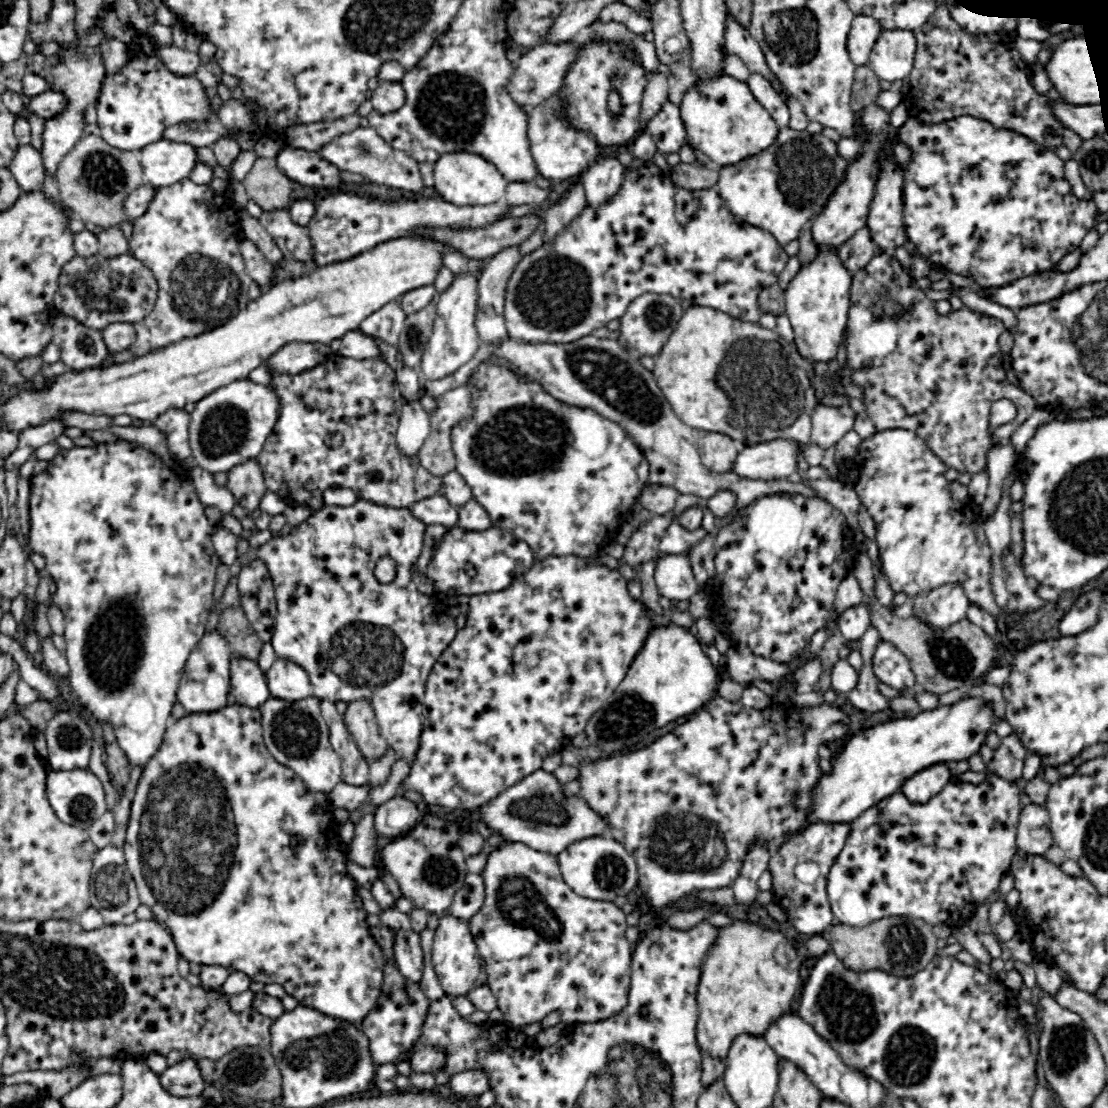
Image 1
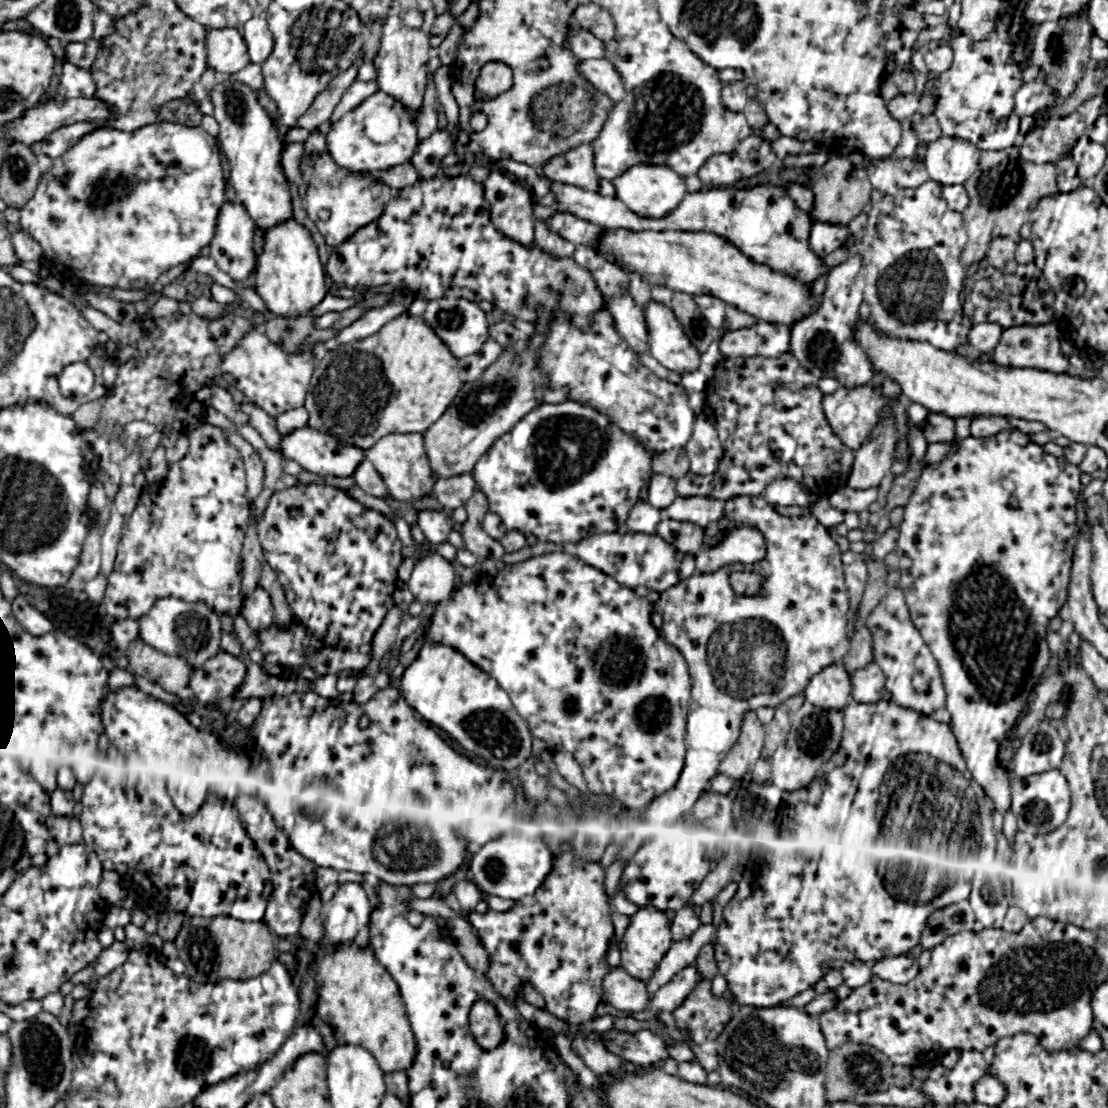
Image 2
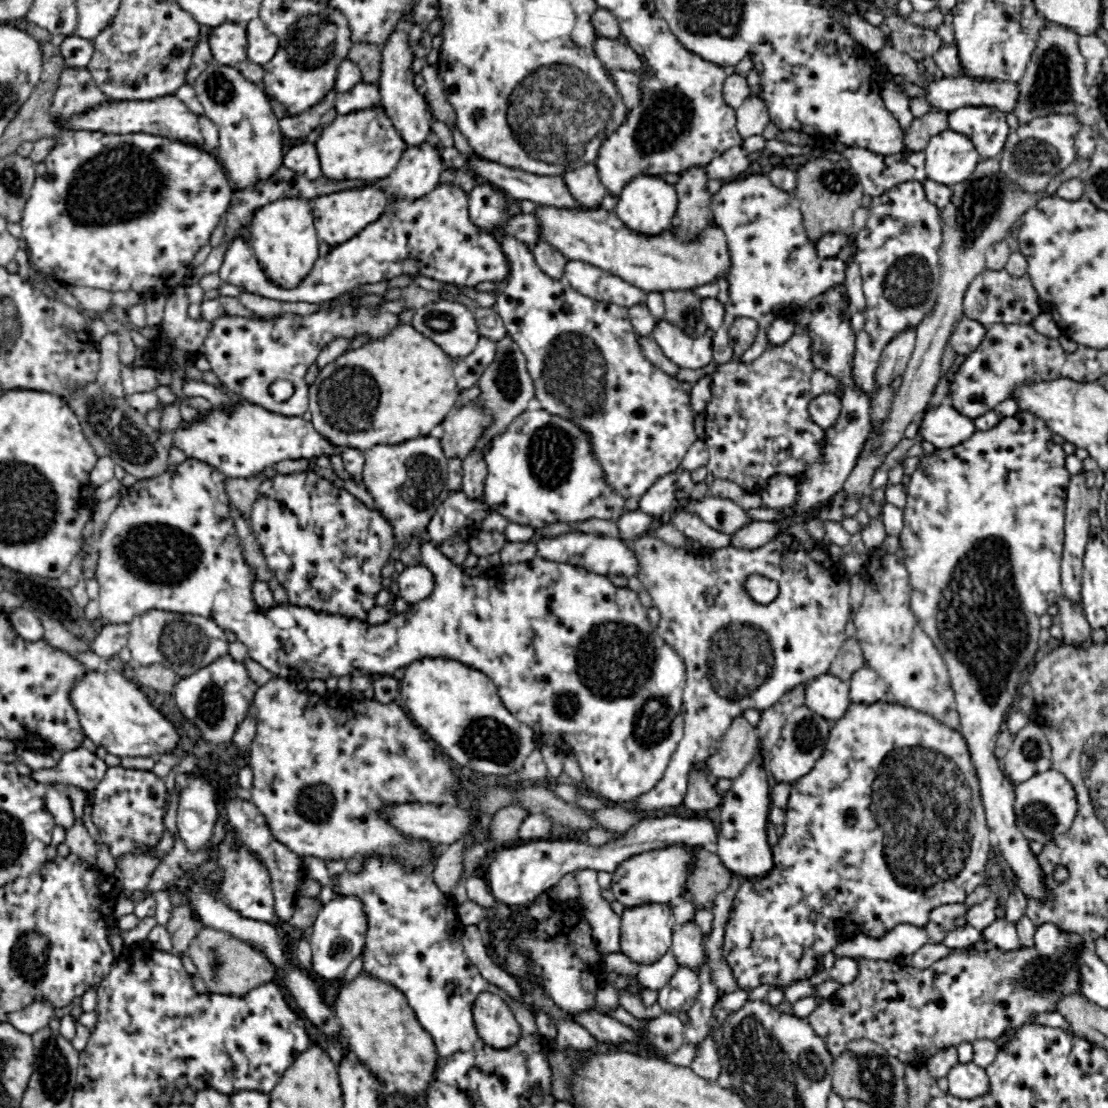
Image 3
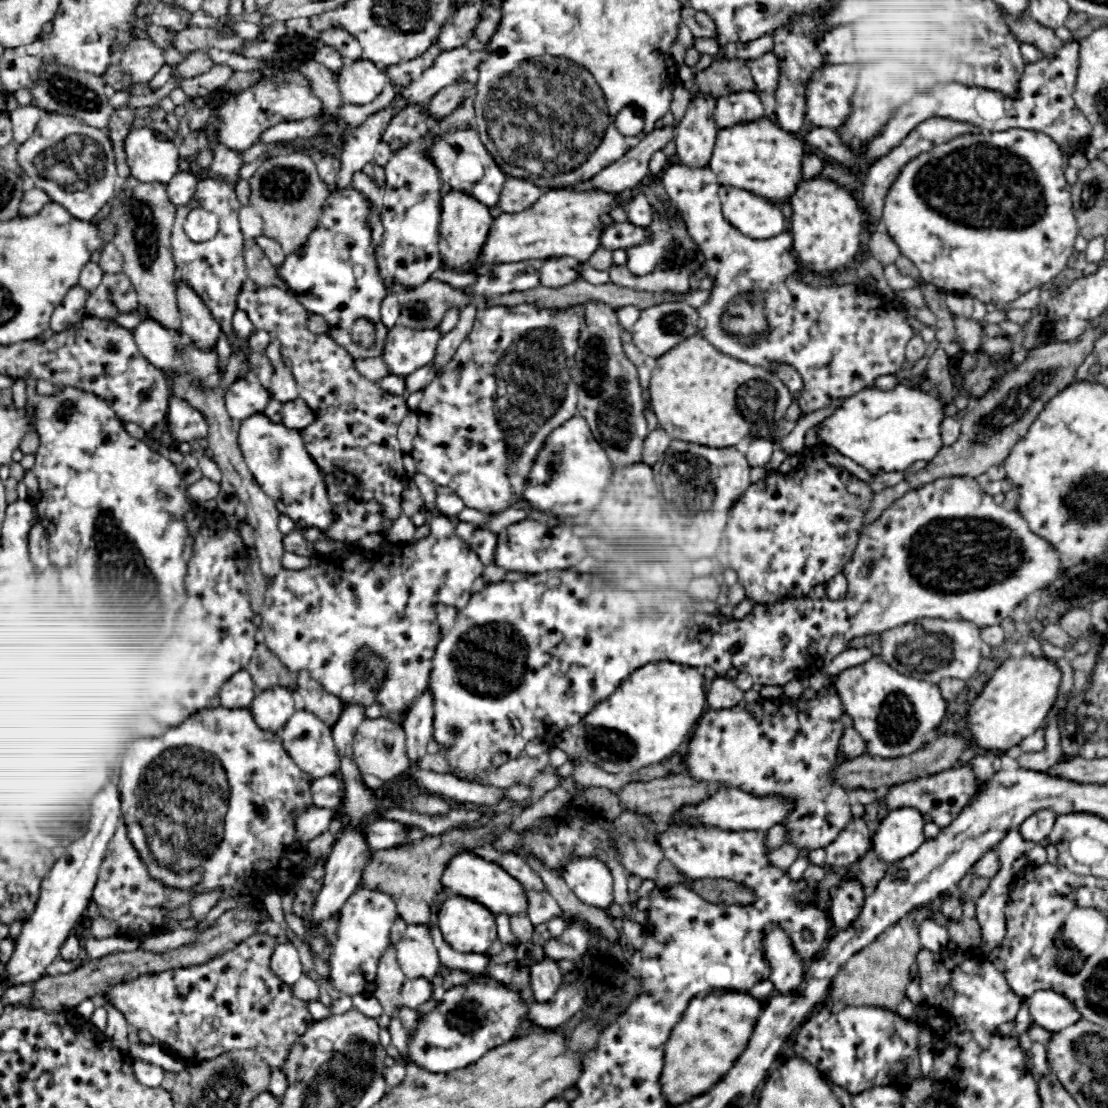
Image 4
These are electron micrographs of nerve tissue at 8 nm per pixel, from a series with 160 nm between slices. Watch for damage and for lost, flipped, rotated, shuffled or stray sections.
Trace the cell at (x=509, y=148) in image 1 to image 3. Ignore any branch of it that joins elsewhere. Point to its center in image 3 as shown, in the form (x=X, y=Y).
(x=681, y=122)

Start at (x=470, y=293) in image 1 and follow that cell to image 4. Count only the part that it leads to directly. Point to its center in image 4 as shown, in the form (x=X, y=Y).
(x=406, y=350)

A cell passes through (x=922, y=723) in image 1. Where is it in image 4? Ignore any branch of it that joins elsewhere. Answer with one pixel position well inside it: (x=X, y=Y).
(x=1022, y=691)

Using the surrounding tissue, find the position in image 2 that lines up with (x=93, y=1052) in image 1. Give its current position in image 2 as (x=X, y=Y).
(x=1009, y=1051)

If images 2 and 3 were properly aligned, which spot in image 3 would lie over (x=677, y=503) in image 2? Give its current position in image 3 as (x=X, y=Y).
(x=672, y=502)

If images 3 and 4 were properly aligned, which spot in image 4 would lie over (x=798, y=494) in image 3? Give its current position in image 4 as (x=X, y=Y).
(x=309, y=494)

